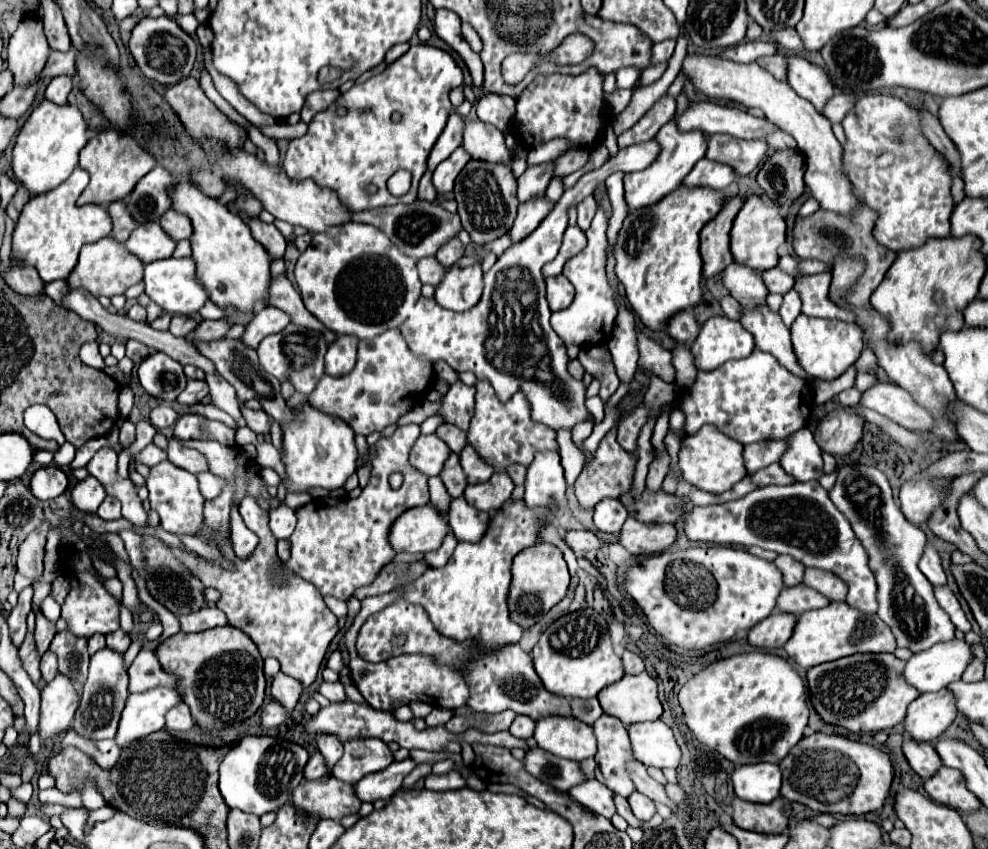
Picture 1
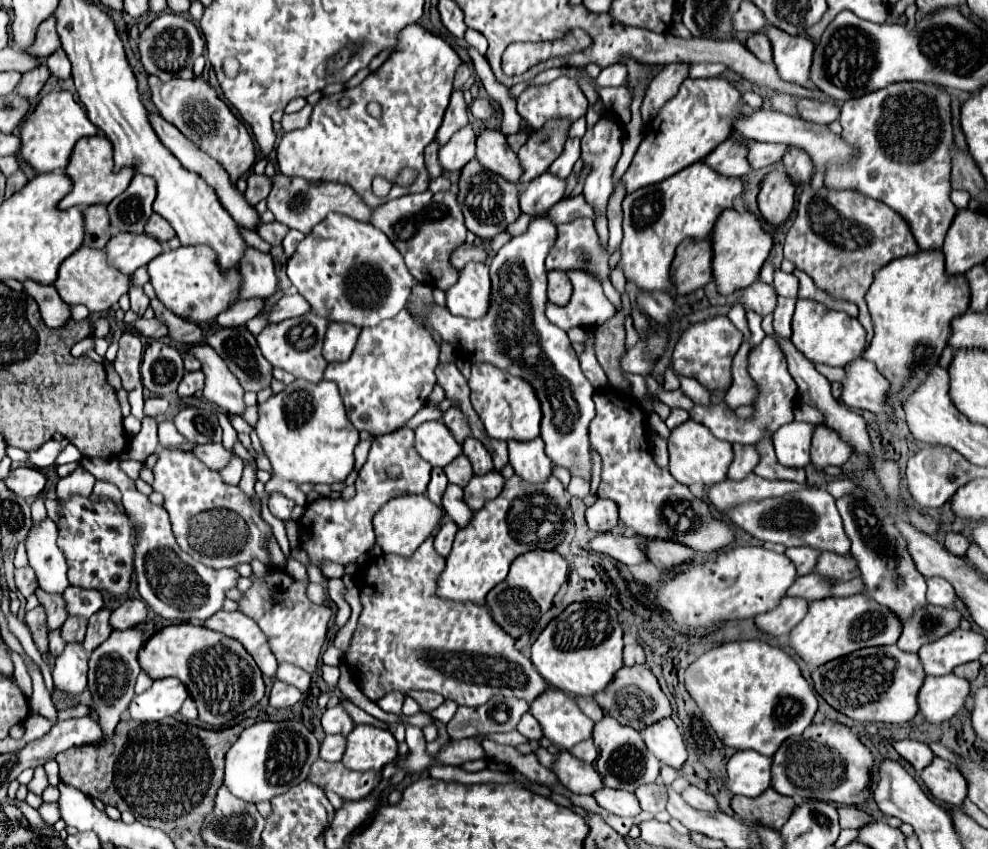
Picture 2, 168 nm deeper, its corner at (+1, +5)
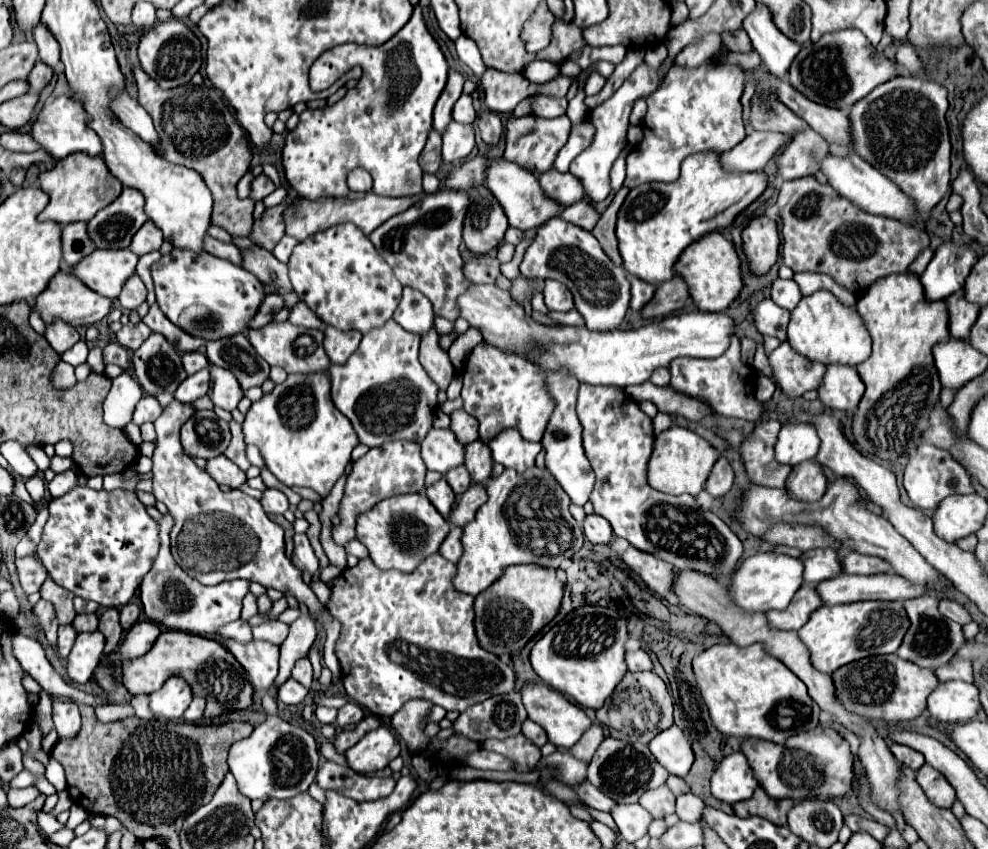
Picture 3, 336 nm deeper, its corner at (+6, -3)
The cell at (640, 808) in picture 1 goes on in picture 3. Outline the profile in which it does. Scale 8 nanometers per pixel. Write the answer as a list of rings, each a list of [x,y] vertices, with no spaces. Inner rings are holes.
[[[661,785],[657,789],[649,789],[641,795],[639,805],[647,809],[653,819],[663,819],[665,815],[675,811],[675,795],[667,789],[667,785]]]

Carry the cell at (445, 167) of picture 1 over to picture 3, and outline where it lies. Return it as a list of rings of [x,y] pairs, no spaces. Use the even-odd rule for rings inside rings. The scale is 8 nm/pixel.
[[[451,121],[443,135],[443,161],[449,165],[463,163],[475,147],[475,131],[471,125]]]

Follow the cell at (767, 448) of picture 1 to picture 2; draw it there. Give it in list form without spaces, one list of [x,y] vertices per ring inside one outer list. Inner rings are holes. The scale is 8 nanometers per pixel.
[[[732,445],[734,449],[734,461],[728,469],[728,479],[740,481],[746,477],[758,463],[758,453],[754,451],[754,445]]]

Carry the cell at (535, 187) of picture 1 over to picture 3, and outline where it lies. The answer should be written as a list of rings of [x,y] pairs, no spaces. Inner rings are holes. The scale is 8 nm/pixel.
[[[519,117],[519,119],[509,119],[507,123],[507,149],[505,149],[505,159],[511,163],[521,165],[523,169],[539,175],[551,169],[559,149],[567,143],[571,133],[571,121],[569,117],[555,117],[555,119],[541,119],[541,117]]]

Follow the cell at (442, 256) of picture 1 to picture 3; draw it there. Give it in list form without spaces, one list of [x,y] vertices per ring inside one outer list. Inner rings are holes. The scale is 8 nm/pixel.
[[[477,255],[463,263],[463,273],[471,283],[495,283],[501,271],[495,255]]]

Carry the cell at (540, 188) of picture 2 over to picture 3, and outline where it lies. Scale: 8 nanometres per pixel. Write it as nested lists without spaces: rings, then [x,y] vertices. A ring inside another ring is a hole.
[[[549,169],[539,175],[539,185],[543,193],[559,205],[571,205],[585,197],[581,183],[571,173],[559,173],[555,169]]]

